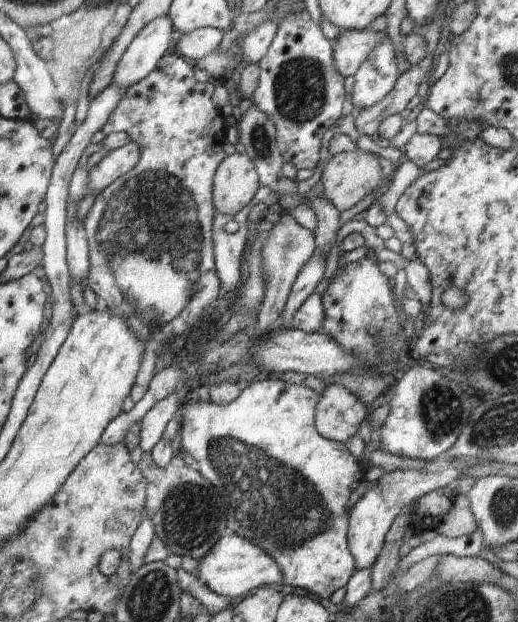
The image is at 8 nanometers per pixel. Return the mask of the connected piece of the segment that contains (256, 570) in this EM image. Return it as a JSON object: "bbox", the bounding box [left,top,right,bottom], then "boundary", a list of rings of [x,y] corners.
{"bbox":[198,534,283,598],"boundary":[[[236,534],[223,537],[199,562],[198,578],[212,592],[228,598],[244,596],[254,588],[260,589],[264,586],[275,588],[283,584],[282,572],[274,558],[259,545]]]}

